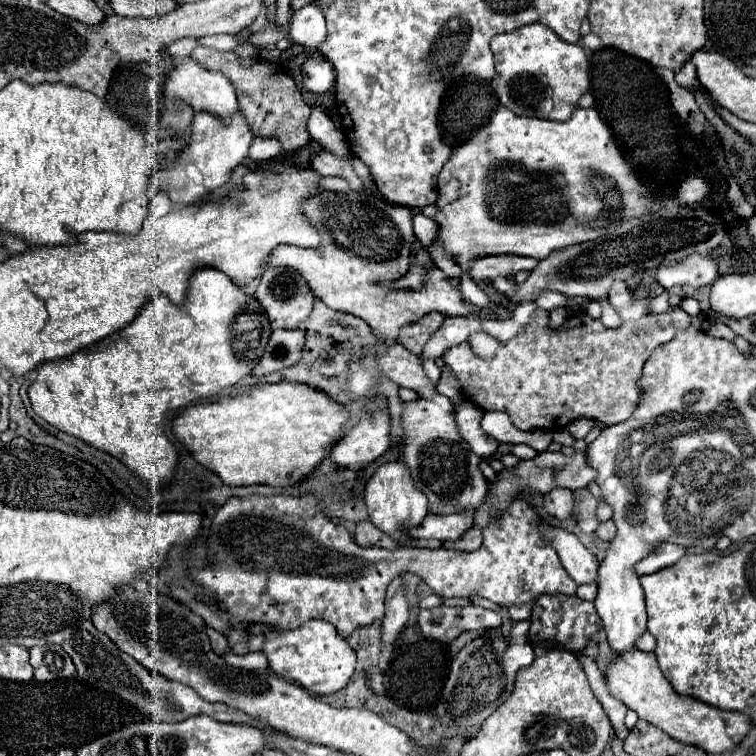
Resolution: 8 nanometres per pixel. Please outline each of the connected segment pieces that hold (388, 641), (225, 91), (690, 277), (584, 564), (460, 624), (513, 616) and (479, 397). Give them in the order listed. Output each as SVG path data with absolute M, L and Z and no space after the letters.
M396 577L386 591L386 617L382 621L382 653L380 653L380 669L386 671L390 655L398 643L400 633L408 621L408 599L404 591L404 577Z
M184 57L184 59L174 59L176 67L174 71L170 71L168 79L166 79L166 87L164 87L164 95L172 105L188 105L192 107L196 113L206 111L212 113L214 117L222 119L222 123L230 123L232 117L238 113L238 101L236 101L236 93L234 93L234 85L218 71L208 71L204 67L198 67L198 63L194 63L192 59Z
M688 255L678 265L660 267L654 279L666 289L674 285L688 285L688 287L700 289L700 287L712 285L718 279L716 261L702 255Z
M542 525L542 535L558 551L564 569L570 573L570 577L578 585L582 585L582 583L598 585L598 567L600 567L600 563L580 543L580 539L576 535L570 535L568 531L556 529L556 527L550 527L550 525Z
M466 605L466 607L434 607L434 609L420 609L418 627L428 639L436 639L442 643L454 641L464 631L484 631L496 629L502 625L500 613Z
M532 601L521 606L512 606L508 608L508 616L512 622L523 621L530 618L532 610Z
M614 281L610 289L610 303L624 317L624 323L618 329L606 329L600 319L592 319L588 315L568 317L562 327L548 329L548 311L538 309L530 321L530 325L520 331L514 339L506 345L502 343L498 353L492 359L480 359L472 353L468 343L460 343L448 349L443 356L445 364L454 369L464 397L470 399L474 405L486 411L504 411L510 415L512 423L520 431L534 431L534 429L564 429L570 421L578 417L590 417L604 425L614 425L626 421L638 403L638 379L642 375L642 367L650 353L668 343L674 333L690 327L690 315L682 309L672 309L662 315L646 315L646 307L650 299L634 301L632 293L628 291L624 281Z

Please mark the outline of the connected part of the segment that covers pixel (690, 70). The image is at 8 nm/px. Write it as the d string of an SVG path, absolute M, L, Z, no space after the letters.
M690 61L676 73L676 83L682 85L682 87L688 87L692 93L702 91L702 87L700 87L700 83L696 79L696 67Z

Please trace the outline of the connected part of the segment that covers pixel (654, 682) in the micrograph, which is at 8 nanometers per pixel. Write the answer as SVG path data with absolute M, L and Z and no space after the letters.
M634 649L626 655L618 655L614 663L608 667L606 679L612 695L624 701L628 709L636 711L640 719L660 727L664 733L668 733L672 739L684 745L702 747L706 753L724 753L730 747L736 747L754 727L752 719L744 713L714 709L694 697L676 693L670 681L662 675L654 653Z

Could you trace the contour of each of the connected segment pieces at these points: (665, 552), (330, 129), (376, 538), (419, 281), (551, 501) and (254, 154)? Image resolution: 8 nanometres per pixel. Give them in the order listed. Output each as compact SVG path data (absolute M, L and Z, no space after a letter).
M662 543L654 553L650 553L640 563L636 563L636 567L634 567L636 575L646 575L646 573L660 571L662 567L668 567L668 565L676 563L684 553L686 553L684 547L678 547L674 543Z
M312 107L312 115L308 119L308 133L316 139L324 149L336 155L348 155L348 142L343 131L338 131L334 123L328 119L322 107Z
M360 521L354 531L354 539L362 547L384 547L384 549L396 549L398 543L390 539L384 531L380 531L374 523L370 521Z
M414 261L410 265L410 271L402 279L398 279L394 283L394 287L396 289L414 289L416 291L416 289L420 289L424 285L424 281L426 281L426 269Z
M554 489L548 495L544 495L544 509L548 515L556 519L568 519L572 515L572 507L574 507L572 491Z
M254 137L250 145L250 159L254 161L266 161L276 157L282 151L282 145L276 137Z

